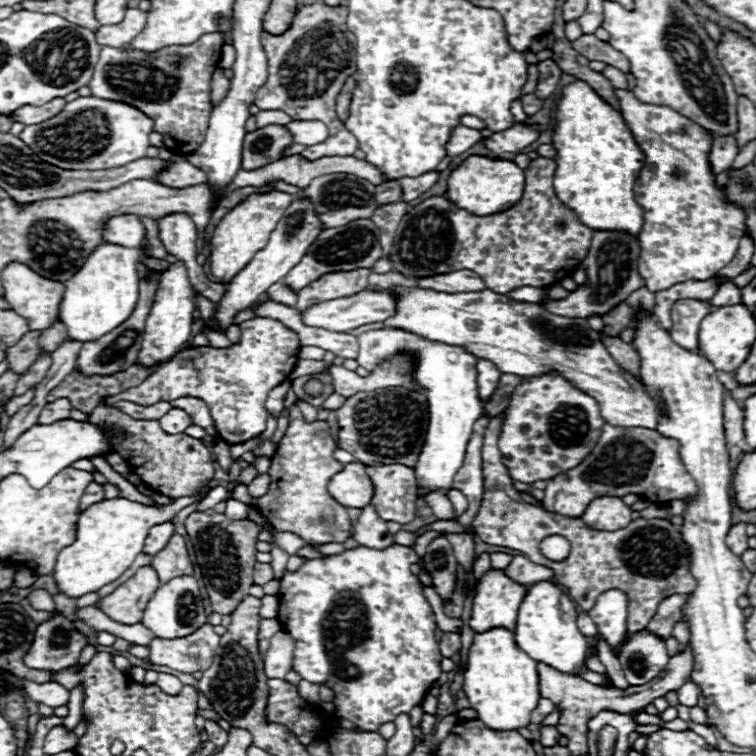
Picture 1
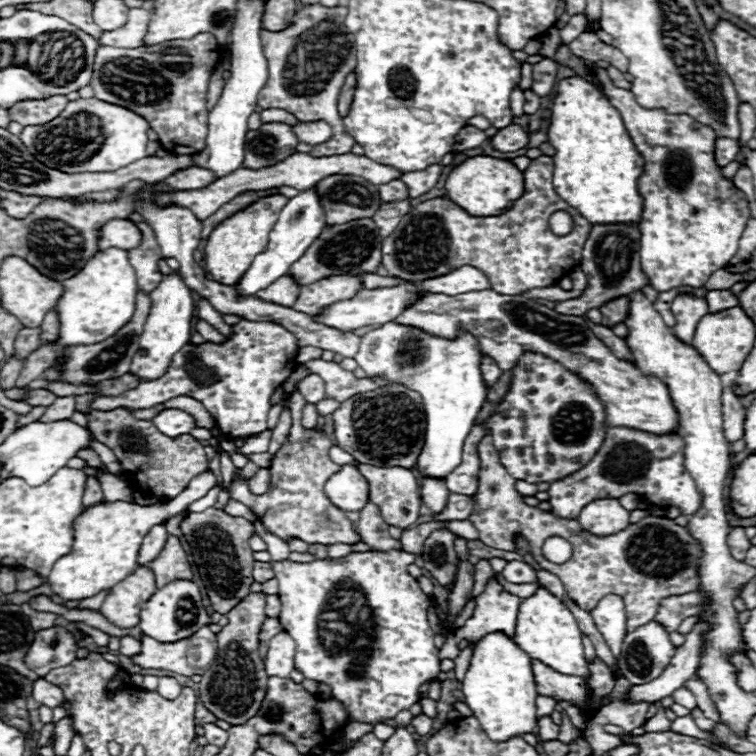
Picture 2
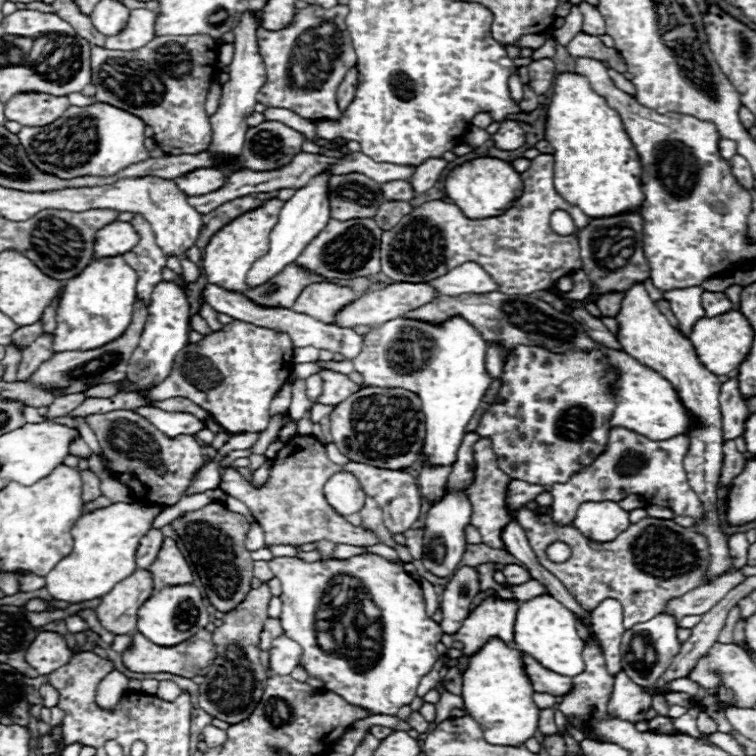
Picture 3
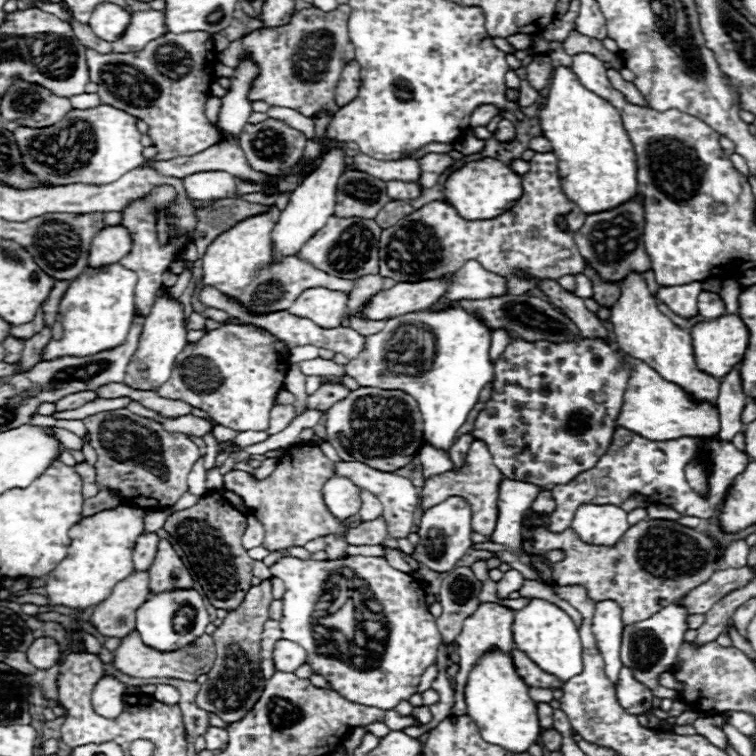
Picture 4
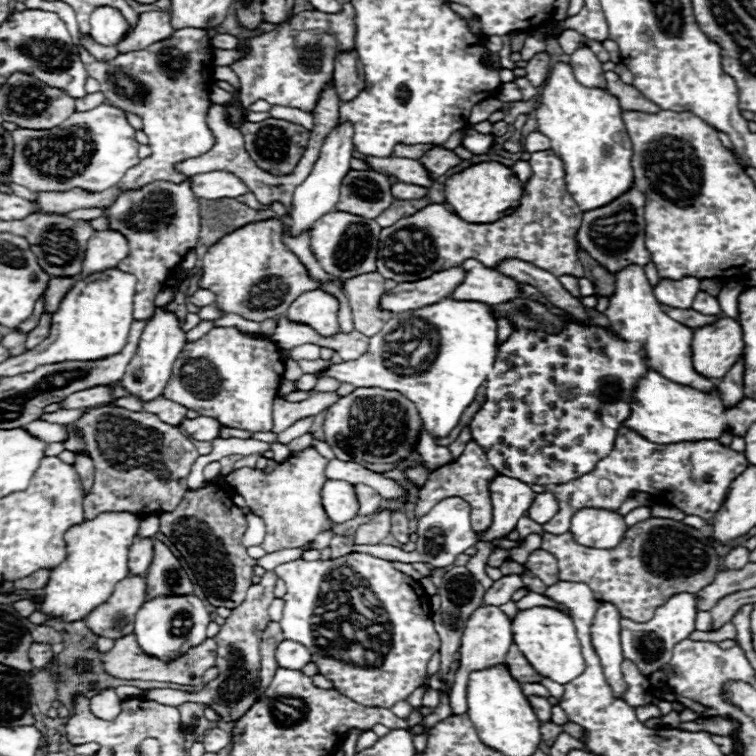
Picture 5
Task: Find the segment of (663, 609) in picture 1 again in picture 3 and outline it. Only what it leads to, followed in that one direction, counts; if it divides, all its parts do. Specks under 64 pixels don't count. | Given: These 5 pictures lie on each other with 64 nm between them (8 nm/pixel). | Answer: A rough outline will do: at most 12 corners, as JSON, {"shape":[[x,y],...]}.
{"shape":[[730,570],[698,588],[670,600],[666,612],[702,616],[732,588],[744,574]]}

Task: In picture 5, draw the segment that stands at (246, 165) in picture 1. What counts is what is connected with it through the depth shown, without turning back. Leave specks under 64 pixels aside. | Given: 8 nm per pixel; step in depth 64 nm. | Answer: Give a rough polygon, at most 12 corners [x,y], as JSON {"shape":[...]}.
{"shape":[[268,118],[246,122],[246,152],[266,172],[294,172],[310,132]]}

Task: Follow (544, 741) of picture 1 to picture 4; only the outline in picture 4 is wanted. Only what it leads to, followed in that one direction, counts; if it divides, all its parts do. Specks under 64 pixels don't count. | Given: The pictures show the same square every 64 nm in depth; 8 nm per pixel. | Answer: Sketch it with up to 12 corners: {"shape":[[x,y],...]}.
{"shape":[[546,702],[536,704],[540,728],[552,726],[552,706]]}

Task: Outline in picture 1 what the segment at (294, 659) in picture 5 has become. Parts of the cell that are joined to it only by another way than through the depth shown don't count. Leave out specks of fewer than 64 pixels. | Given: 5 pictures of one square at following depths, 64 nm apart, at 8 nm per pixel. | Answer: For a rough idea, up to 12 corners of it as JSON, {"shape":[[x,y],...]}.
{"shape":[[286,632],[270,640],[264,654],[268,678],[292,670],[294,640]]}

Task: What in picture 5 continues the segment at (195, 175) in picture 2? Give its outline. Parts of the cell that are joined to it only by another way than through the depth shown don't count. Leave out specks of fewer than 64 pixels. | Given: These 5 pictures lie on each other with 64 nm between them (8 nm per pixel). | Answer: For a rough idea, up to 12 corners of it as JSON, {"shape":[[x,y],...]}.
{"shape":[[232,172],[192,176],[198,198],[238,198],[248,186]]}

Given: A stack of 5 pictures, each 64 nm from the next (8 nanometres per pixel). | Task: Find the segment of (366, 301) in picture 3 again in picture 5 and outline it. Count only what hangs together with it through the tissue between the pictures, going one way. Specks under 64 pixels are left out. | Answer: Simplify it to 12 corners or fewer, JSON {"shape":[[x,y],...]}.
{"shape":[[462,266],[398,284],[382,308],[398,314],[450,298],[466,278]]}

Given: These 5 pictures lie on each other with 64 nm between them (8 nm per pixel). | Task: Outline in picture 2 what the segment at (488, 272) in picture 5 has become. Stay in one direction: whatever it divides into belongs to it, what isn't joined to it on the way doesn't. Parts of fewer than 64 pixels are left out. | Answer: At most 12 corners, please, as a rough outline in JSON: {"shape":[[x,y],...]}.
{"shape":[[474,266],[424,280],[424,290],[456,296],[490,290],[490,280]]}

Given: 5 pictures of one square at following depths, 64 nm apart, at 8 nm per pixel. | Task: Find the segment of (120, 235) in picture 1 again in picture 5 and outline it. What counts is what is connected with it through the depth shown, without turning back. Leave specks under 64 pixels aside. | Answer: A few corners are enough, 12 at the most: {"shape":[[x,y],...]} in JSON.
{"shape":[[96,232],[80,278],[116,268],[128,256],[120,232]]}

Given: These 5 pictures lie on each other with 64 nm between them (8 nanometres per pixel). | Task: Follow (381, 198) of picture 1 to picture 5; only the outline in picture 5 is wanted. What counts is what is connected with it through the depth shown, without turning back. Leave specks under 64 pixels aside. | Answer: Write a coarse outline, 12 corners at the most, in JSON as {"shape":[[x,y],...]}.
{"shape":[[392,184],[392,196],[400,200],[420,200],[428,188]]}

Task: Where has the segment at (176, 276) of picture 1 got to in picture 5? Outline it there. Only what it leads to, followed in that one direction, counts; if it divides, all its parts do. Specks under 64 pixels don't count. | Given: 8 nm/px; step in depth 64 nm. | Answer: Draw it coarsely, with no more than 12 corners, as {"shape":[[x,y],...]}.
{"shape":[[156,308],[122,388],[162,396],[186,344],[180,320]]}

